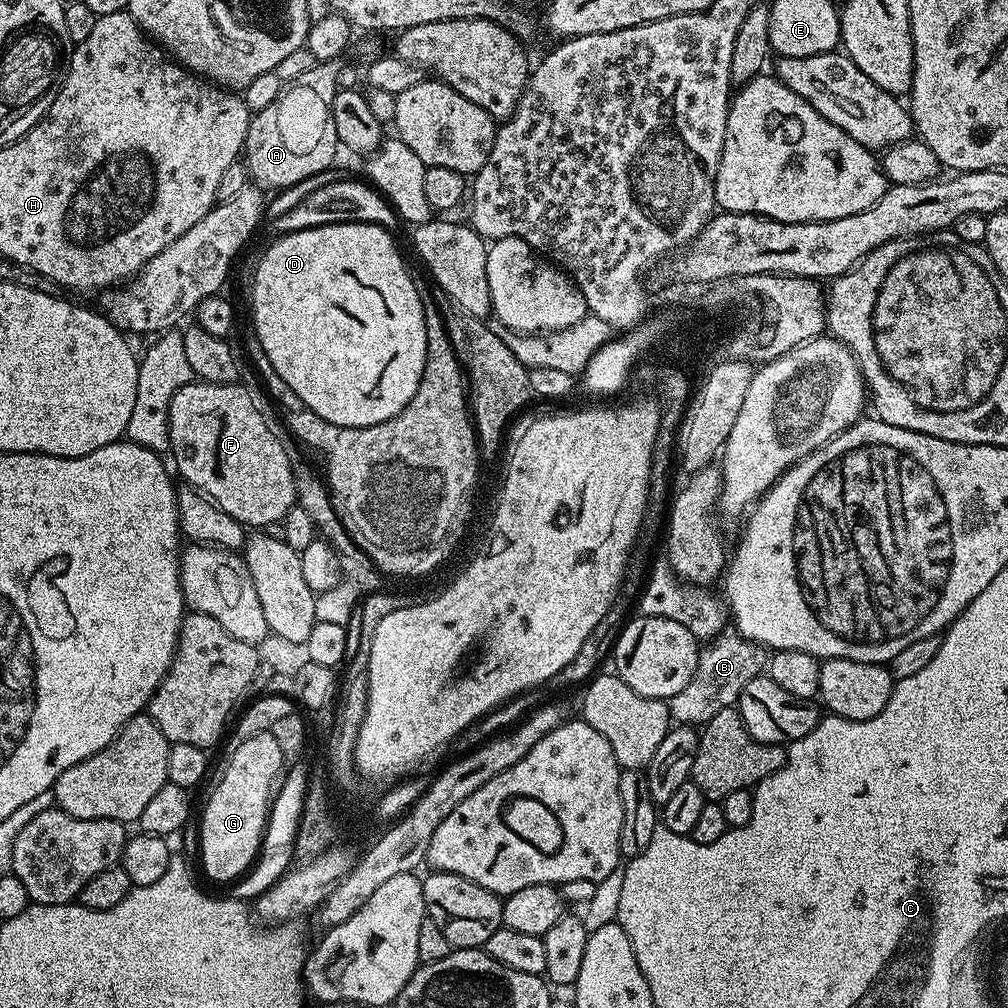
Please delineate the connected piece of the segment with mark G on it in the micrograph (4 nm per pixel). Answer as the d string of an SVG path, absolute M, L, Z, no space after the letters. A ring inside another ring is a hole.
M259 732L246 742L233 747L232 757L204 808L204 817L200 820L200 860L204 863L204 872L212 880L236 880L248 870L248 856L252 856L252 848L256 848L256 839L260 837L260 824L264 824L264 800L268 800L267 788L272 776L276 776L276 768L280 768L280 748L276 748L278 738L271 732Z

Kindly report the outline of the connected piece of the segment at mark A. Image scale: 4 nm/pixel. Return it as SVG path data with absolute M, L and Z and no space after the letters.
M326 60L323 62L317 62L313 68L306 70L306 74L302 74L298 78L287 81L281 87L278 98L274 98L274 102L270 102L270 106L266 106L266 110L255 113L248 121L248 133L244 139L244 151L242 153L242 163L248 170L248 174L253 185L259 186L261 189L269 190L283 190L294 186L295 184L301 184L303 180L310 180L319 177L319 172L324 172L332 163L336 160L336 148L341 147L338 133L335 129L334 114L332 113L332 103L334 102L335 94L338 91L338 85L336 79L340 73L341 65L334 60Z

